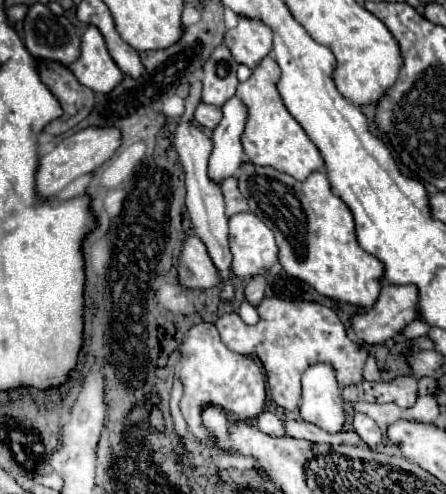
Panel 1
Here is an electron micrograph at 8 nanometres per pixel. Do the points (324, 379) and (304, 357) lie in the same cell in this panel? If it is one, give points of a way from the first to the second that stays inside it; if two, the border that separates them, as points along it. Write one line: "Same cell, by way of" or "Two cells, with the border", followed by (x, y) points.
Two cells, with the border (297, 411), (301, 401), (301, 378), (308, 367), (318, 363), (332, 366), (335, 369), (335, 378), (341, 390)

